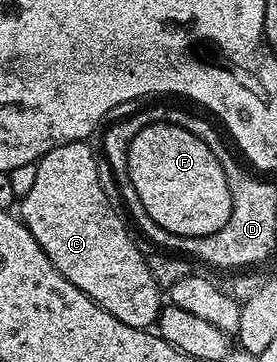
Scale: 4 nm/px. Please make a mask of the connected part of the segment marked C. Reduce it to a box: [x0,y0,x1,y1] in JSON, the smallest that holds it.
[17,141,165,330]

